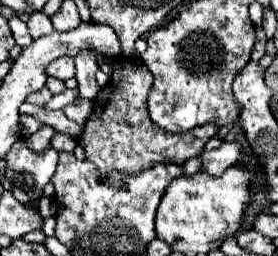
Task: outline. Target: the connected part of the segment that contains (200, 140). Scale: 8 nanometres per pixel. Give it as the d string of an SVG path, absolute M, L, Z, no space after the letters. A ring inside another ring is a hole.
M117 57L113 59L111 81L101 89L93 99L93 115L81 129L77 141L81 141L87 159L93 161L103 175L109 171L139 173L157 163L185 163L191 157L197 157L205 143L217 135L219 125L203 125L189 133L169 133L159 125L153 125L147 111L147 95L153 87L153 75L141 65L139 57ZM121 141L121 143L111 143Z

